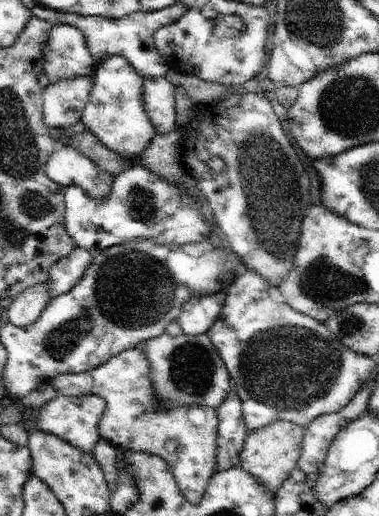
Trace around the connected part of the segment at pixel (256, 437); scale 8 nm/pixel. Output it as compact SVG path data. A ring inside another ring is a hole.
M274 420L263 428L255 429L246 436L240 452L239 467L253 475L259 484L273 493L288 479L303 452L302 442L305 427L288 420Z

